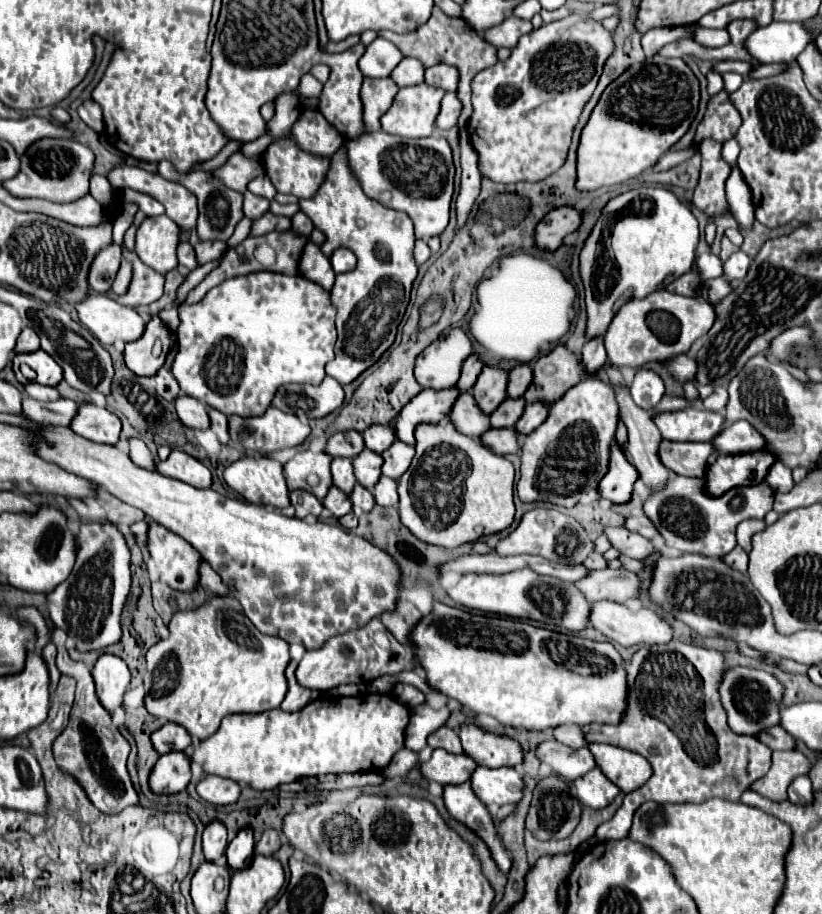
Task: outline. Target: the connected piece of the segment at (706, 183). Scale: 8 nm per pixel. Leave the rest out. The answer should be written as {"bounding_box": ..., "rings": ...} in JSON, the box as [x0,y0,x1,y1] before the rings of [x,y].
{"bounding_box":[692,139,732,217],"rings":[[[702,139],[702,171],[700,181],[694,189],[692,203],[710,217],[718,217],[729,212],[728,201],[724,197],[724,183],[732,167],[722,159],[722,143],[714,139]]]}

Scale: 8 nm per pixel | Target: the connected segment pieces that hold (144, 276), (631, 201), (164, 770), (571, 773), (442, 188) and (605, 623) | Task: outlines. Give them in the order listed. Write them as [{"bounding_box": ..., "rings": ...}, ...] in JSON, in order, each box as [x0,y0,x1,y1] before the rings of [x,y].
[{"bounding_box":[108,245,164,307],"rings":[[[120,245],[120,247],[122,247],[124,259],[128,259],[132,263],[132,281],[124,295],[108,293],[108,297],[118,303],[124,303],[128,307],[150,305],[152,301],[160,299],[162,287],[164,287],[164,277],[160,273],[156,273],[154,269],[150,269],[148,265],[144,265],[134,251],[128,251],[124,245]]]},{"bounding_box":[580,187,700,339],"rings":[[[638,187],[614,197],[602,211],[580,253],[580,273],[586,289],[586,339],[606,333],[616,311],[632,299],[642,299],[688,273],[700,241],[692,211],[664,187]]]},{"bounding_box":[148,753,190,795],"rings":[[[168,753],[162,755],[154,769],[150,771],[148,785],[154,795],[172,795],[186,789],[190,783],[190,761],[186,761],[184,753]]]},{"bounding_box":[536,741,596,779],"rings":[[[544,741],[536,747],[536,757],[550,765],[550,769],[566,779],[578,779],[586,775],[590,769],[596,767],[596,761],[592,753],[582,747],[582,749],[570,749],[558,741]]]},{"bounding_box":[344,133,454,241],"rings":[[[366,133],[358,141],[344,143],[348,147],[350,167],[364,193],[390,209],[408,213],[414,221],[416,239],[426,241],[446,229],[454,189],[454,163],[444,137],[406,139],[390,137],[388,133]]]},{"bounding_box":[590,601,672,647],"rings":[[[614,601],[592,603],[590,625],[604,633],[610,641],[630,647],[644,643],[668,643],[672,637],[670,625],[660,619],[652,609],[642,607],[638,613]]]}]

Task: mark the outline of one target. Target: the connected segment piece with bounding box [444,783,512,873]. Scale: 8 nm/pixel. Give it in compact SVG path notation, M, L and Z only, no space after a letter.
M470 783L446 785L444 787L444 803L446 803L448 811L458 821L472 827L486 841L498 867L504 873L508 873L512 867L512 857L508 855L506 847L502 845L502 841L498 837L498 829L496 829L496 823L488 811L488 807L474 795L472 785Z

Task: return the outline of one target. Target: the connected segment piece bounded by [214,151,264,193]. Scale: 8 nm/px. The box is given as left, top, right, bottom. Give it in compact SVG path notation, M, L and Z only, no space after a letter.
M236 151L224 163L224 167L219 167L214 171L214 176L217 179L222 179L230 189L244 193L248 189L248 183L262 173L264 173L264 169L260 163L260 155L248 159L240 151Z

